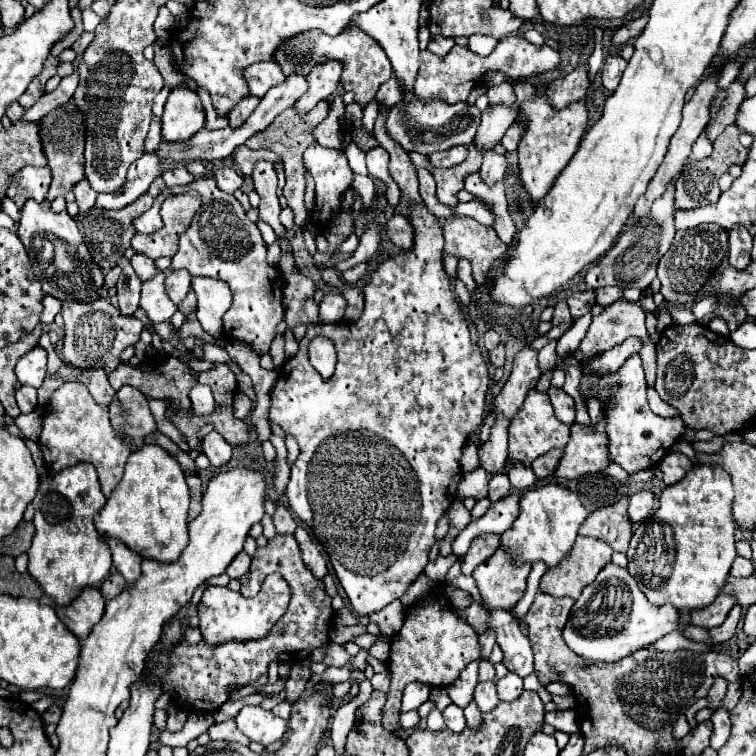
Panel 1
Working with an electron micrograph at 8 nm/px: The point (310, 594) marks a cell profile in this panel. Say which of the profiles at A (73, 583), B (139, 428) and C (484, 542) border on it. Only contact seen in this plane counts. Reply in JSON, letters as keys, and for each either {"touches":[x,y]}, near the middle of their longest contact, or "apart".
{"A":"apart","B":"apart","C":"apart"}

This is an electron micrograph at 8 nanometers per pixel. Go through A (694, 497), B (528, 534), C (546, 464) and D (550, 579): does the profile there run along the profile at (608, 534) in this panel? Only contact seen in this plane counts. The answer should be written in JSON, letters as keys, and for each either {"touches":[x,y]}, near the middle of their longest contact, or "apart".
{"A":{"touches":[630,538]},"B":{"touches":[582,523]},"C":"apart","D":{"touches":[598,539]}}

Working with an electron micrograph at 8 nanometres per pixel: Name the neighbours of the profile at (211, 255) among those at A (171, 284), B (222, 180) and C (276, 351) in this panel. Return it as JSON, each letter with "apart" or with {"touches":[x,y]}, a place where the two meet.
{"A":{"touches":[165,287]},"B":{"touches":[218,186]},"C":{"touches":[272,342]}}

